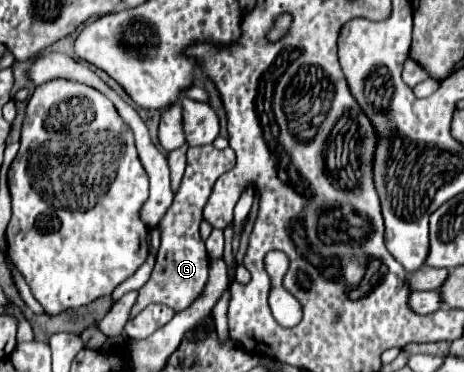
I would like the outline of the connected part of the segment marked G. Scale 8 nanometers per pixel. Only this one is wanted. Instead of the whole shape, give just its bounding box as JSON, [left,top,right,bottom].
[130,145,236,319]

